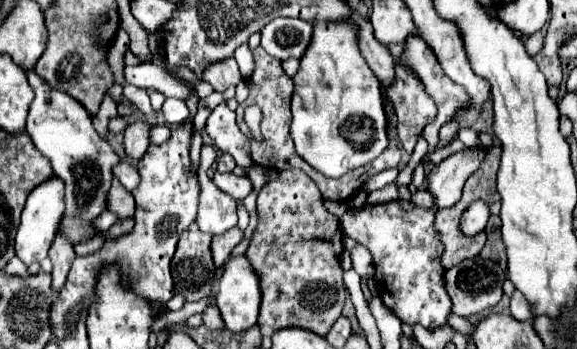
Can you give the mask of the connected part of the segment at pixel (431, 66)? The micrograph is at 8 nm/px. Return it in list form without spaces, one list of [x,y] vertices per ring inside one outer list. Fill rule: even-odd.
[[[409,35],[405,39],[405,43],[403,43],[403,55],[401,55],[401,65],[409,67],[419,77],[419,81],[423,83],[427,95],[437,105],[437,117],[435,117],[435,121],[431,121],[423,129],[423,137],[429,141],[429,151],[433,151],[433,143],[437,143],[437,127],[441,127],[445,121],[449,121],[453,117],[453,111],[457,111],[457,107],[461,107],[461,103],[465,103],[465,89],[457,87],[457,83],[453,83],[451,79],[445,79],[445,75],[443,75],[443,71],[441,71],[441,67],[437,63],[437,57],[433,55],[433,51],[429,51],[427,43],[423,43],[423,39],[419,35]]]

